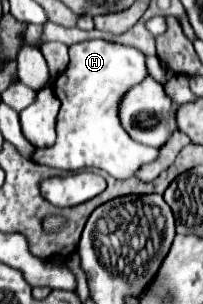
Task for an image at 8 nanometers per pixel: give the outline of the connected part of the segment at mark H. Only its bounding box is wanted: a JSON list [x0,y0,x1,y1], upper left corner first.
[32,41,160,181]

